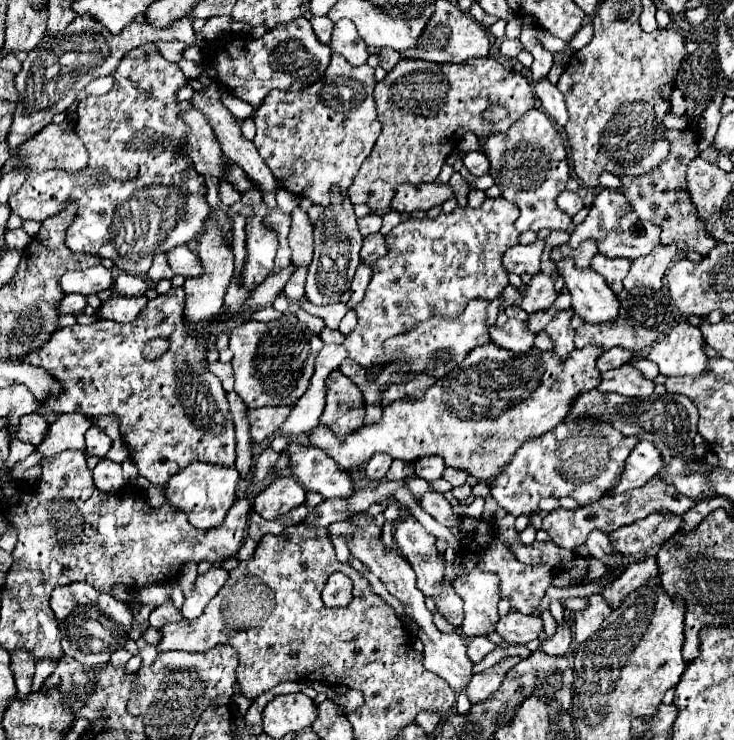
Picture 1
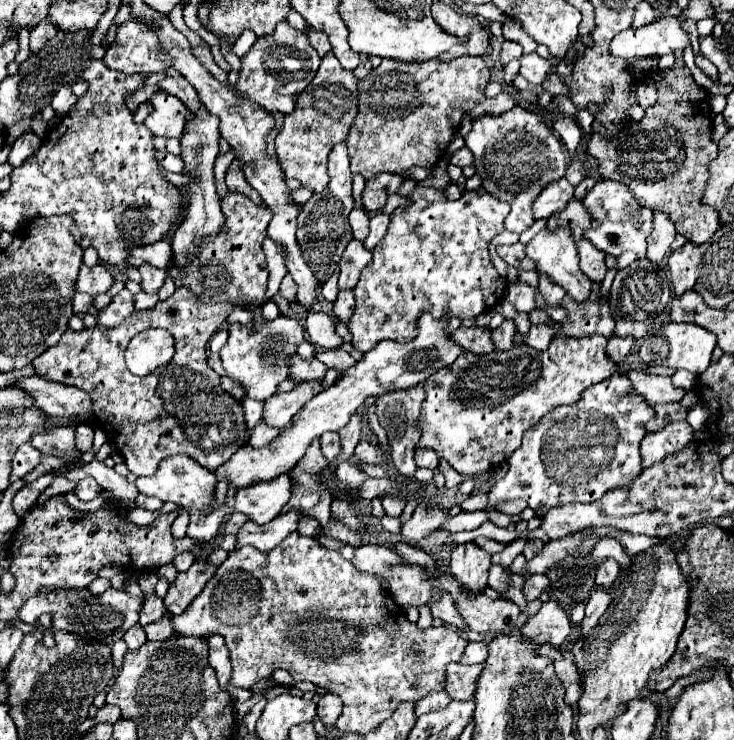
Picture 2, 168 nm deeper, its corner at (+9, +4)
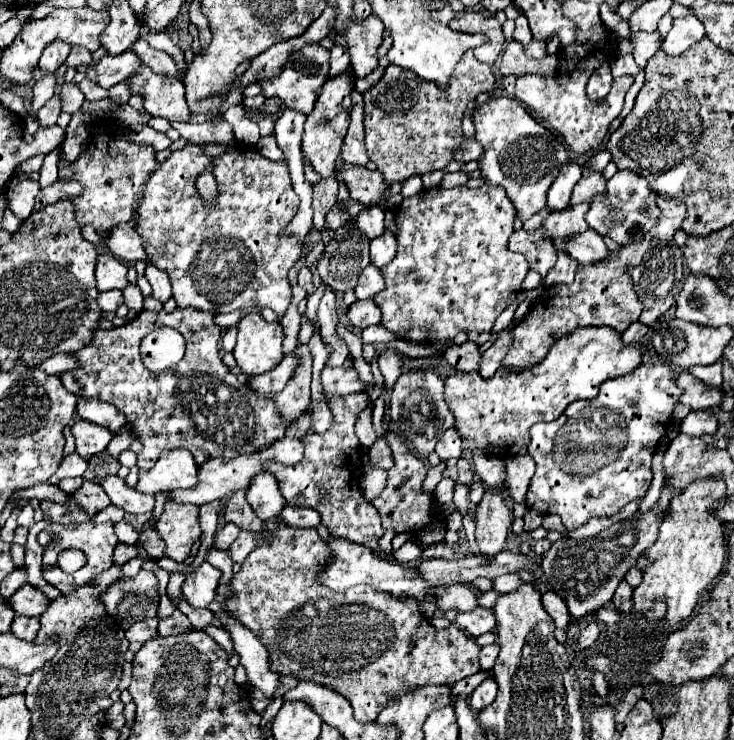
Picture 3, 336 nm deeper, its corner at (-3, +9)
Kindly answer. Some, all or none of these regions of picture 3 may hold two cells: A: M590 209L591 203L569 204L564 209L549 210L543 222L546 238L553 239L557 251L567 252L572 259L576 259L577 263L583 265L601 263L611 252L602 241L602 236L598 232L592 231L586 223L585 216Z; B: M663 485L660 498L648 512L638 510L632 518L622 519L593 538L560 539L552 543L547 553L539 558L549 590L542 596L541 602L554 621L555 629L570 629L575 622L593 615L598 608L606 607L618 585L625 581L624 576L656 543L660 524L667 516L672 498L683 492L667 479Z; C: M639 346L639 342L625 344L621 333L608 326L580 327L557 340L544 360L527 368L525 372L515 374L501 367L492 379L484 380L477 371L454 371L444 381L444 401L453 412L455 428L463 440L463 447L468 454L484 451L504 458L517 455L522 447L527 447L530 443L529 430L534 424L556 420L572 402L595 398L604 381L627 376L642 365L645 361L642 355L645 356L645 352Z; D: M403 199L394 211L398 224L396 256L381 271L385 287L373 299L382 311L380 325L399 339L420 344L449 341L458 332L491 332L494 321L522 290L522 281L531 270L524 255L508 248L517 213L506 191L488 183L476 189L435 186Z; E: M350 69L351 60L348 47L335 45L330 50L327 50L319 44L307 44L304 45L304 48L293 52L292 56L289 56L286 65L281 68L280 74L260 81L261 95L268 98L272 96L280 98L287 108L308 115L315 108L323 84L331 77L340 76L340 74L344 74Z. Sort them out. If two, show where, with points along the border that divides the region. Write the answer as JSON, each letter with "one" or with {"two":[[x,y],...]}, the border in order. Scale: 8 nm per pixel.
{"A":{"two":[[588,226],[566,242],[565,248],[567,251]]},"B":{"two":[[549,591],[553,591],[561,597],[569,612],[567,628]]},"C":"one","D":"one","E":{"two":[[329,50],[327,71],[329,78]]}}

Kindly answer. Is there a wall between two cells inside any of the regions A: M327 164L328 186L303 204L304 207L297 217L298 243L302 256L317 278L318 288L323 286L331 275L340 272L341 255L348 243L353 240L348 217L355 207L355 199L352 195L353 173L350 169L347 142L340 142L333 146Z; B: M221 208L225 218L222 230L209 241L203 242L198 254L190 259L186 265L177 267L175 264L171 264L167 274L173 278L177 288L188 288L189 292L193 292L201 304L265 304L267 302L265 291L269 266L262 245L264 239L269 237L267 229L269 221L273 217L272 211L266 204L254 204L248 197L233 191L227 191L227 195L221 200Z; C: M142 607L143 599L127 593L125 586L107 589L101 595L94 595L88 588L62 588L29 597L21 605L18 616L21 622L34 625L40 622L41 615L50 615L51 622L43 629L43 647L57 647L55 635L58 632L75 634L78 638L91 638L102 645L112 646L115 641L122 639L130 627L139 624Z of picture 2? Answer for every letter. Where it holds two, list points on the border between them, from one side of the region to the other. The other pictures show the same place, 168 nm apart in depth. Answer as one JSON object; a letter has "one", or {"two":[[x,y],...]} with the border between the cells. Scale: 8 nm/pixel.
{"A":"one","B":"one","C":"one"}

